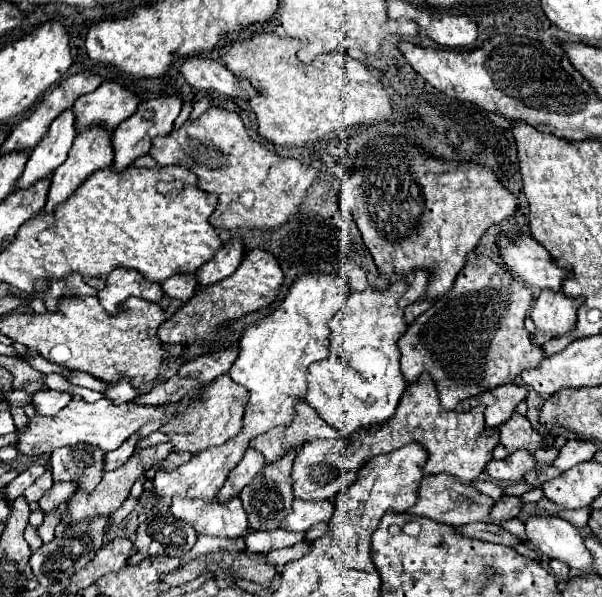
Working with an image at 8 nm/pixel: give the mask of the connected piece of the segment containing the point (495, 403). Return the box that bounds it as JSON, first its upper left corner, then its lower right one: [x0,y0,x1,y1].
[460,385,528,427]

